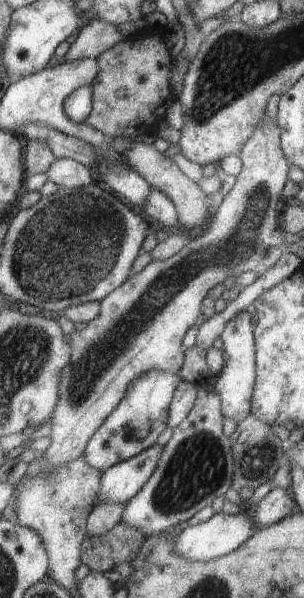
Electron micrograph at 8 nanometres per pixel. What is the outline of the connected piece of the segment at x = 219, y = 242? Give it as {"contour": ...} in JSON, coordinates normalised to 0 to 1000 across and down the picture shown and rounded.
{"contour":[[[868,192],[829,226],[806,236],[783,261],[796,271],[793,286],[776,294],[766,314],[734,329],[701,370],[661,396],[622,400],[586,423],[539,436],[497,435],[457,457],[431,460],[398,478],[372,483],[329,505],[319,530],[280,543],[266,554],[240,554],[217,565],[227,577],[227,605],[201,620],[184,677],[158,696],[168,707],[161,732],[168,741],[128,764],[92,776],[82,794],[112,796],[128,786],[161,779],[194,779],[270,764],[283,739],[313,717],[408,664],[418,644],[487,619],[513,615],[579,624],[602,609],[599,567],[658,525],[658,508],[681,487],[750,462],[780,465],[803,455],[845,460],[895,446],[931,421],[947,421],[947,400],[911,373],[914,355],[928,346],[924,319],[944,303],[947,271],[921,246],[921,221]]]}

